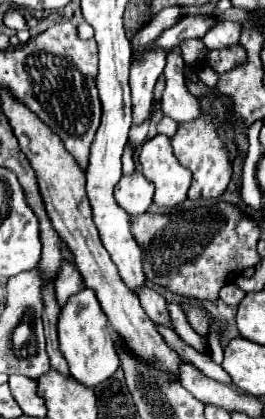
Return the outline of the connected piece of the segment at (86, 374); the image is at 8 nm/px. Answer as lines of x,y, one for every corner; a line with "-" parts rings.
82,289
80,293
72,295
60,309
58,337
60,351
70,365
70,375
86,387
96,387
98,383
110,379
120,365
120,357
116,353
114,339
108,329
108,319
92,289

